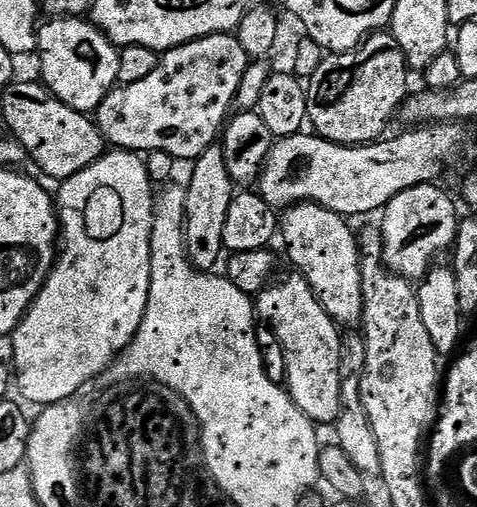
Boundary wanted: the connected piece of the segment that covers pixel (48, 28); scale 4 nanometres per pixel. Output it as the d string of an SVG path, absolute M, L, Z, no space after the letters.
M76 16L46 19L37 29L36 55L41 56L40 83L76 112L96 113L109 92L118 87L121 53L88 19Z

